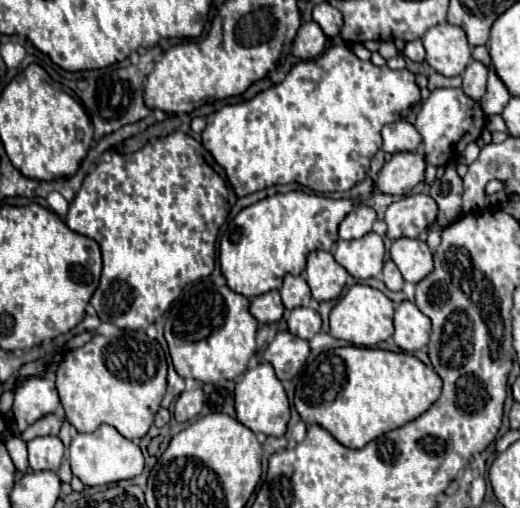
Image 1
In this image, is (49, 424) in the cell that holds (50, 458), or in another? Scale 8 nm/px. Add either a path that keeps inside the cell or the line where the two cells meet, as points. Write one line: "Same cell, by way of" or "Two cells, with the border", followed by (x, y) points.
Two cells, with the border (26, 442), (31, 441), (32, 439), (34, 439), (34, 437), (43, 437), (48, 435), (58, 436)

